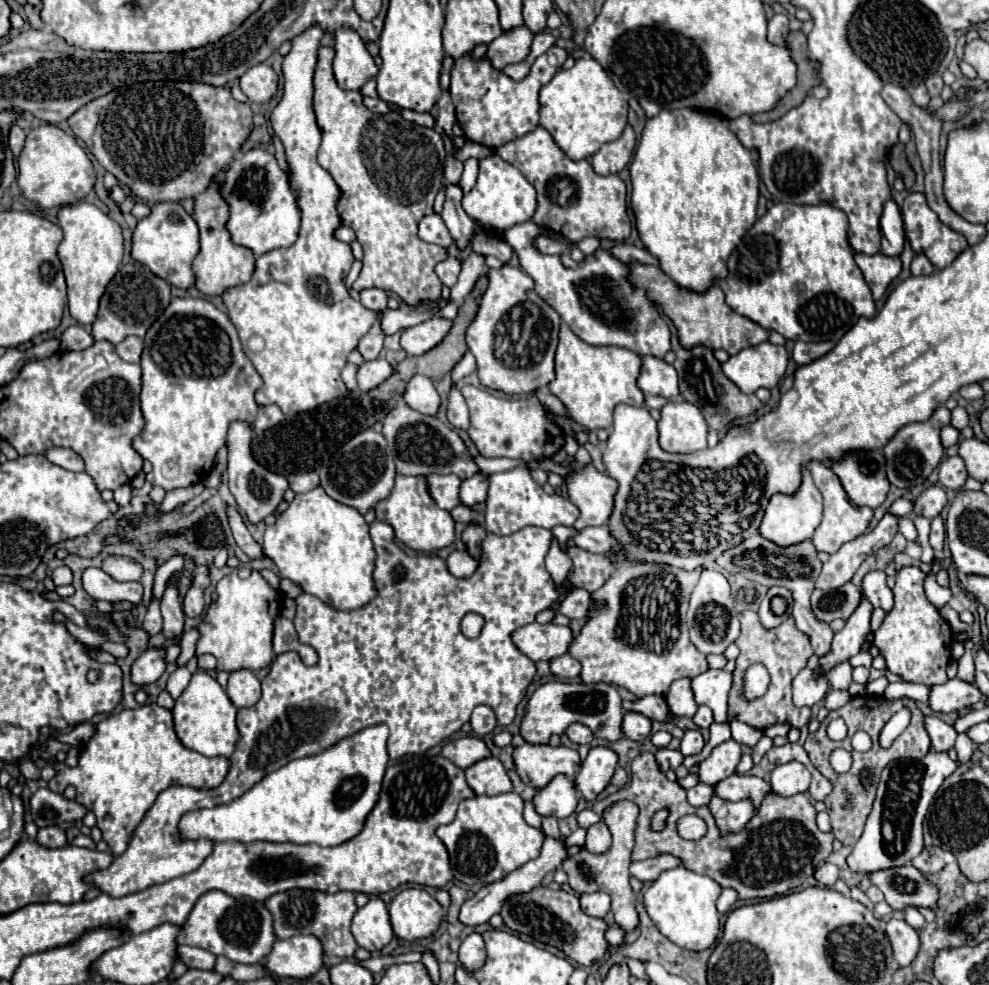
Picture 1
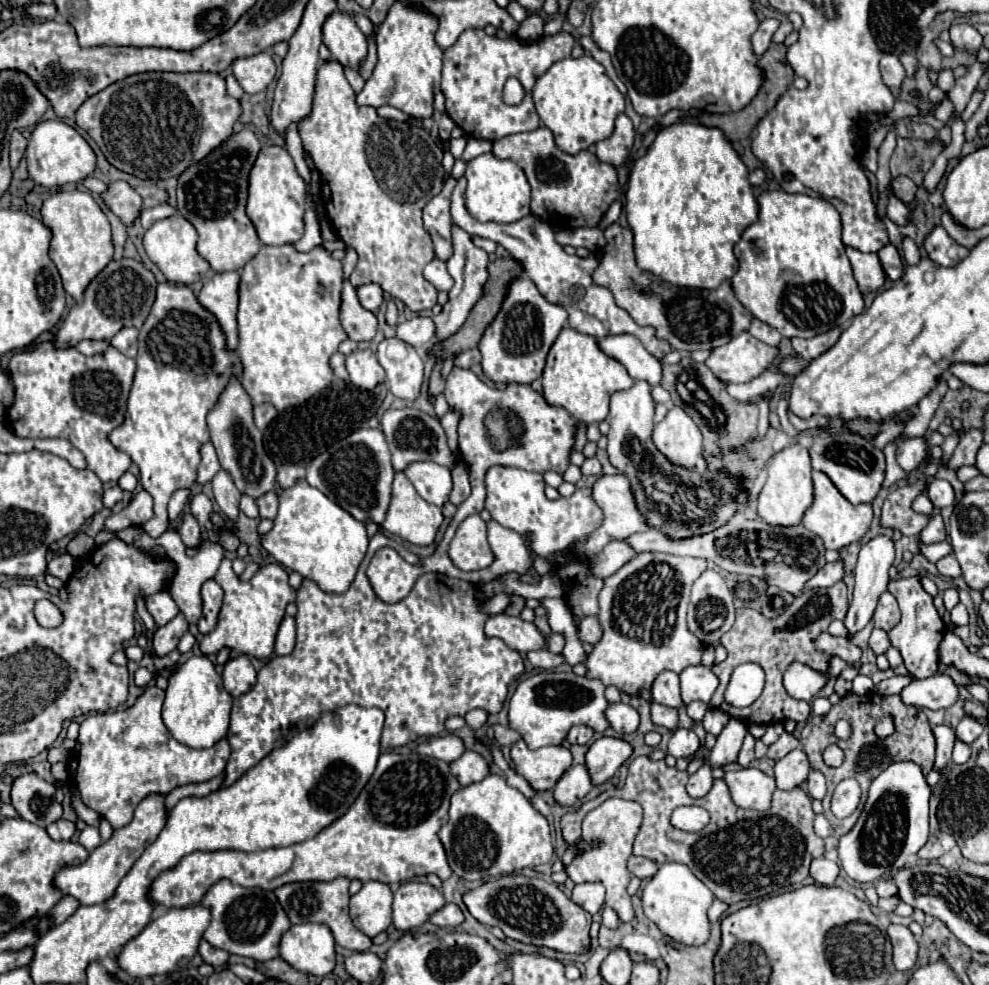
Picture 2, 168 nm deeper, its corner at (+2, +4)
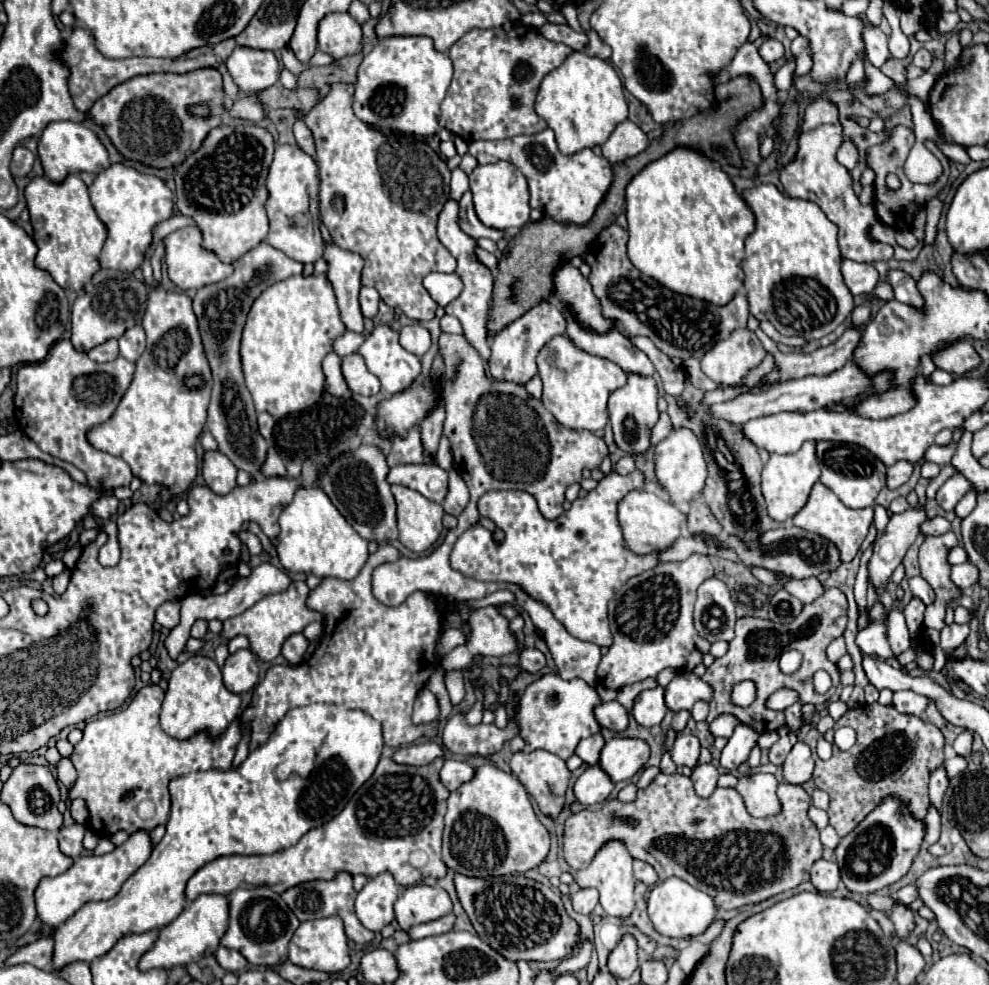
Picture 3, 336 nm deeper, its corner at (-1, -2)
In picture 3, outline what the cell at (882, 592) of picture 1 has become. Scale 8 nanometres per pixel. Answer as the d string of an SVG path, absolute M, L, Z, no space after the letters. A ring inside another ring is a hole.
M891 609L887 613L887 639L889 639L889 645L891 645L895 655L899 655L907 647L911 647L905 617L903 617L903 613L899 609Z

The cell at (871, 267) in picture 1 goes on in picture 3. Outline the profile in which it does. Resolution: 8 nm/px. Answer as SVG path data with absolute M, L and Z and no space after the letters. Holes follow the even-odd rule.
M845 259L841 265L841 273L853 295L871 293L879 283L879 273L869 263L857 263L857 261Z

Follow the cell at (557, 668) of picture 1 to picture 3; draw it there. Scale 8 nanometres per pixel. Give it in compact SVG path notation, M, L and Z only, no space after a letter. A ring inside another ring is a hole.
M523 649L521 651L521 667L529 673L537 673L545 667L545 655L539 649Z

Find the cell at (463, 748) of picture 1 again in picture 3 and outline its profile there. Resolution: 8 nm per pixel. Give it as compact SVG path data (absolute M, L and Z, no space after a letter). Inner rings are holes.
M435 741L409 745L409 747L395 751L393 755L393 759L403 765L427 765L427 763L433 763L433 759L437 757L445 757L445 751Z

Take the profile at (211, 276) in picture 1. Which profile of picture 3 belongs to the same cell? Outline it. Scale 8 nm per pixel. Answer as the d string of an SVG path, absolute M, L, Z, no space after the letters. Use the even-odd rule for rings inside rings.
M245 123L221 125L207 135L205 143L201 145L201 151L193 153L189 159L185 159L181 167L177 167L177 177L175 177L177 209L195 221L195 225L203 235L203 247L213 251L223 263L235 263L241 255L257 247L267 237L269 225L263 203L267 199L265 179L269 165L273 161L273 147L275 147L273 137L263 127L245 125Z

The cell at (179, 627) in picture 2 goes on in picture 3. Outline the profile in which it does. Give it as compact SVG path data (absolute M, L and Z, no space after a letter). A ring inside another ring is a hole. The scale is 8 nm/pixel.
M263 563L259 567L255 567L251 571L249 577L245 579L239 579L227 593L223 595L211 595L211 597L201 597L201 595L187 595L181 599L181 621L177 627L171 629L171 633L167 635L165 639L165 649L169 651L169 657L176 660L177 655L185 649L185 643L189 639L189 631L191 631L191 625L197 621L197 619L205 619L205 621L211 621L211 619L219 619L219 621L225 621L229 617L235 617L235 615L241 615L245 609L249 609L253 603L257 603L259 599L263 599L265 595L271 595L271 593L277 593L277 591L285 591L285 587L291 583L289 575L283 573L281 569L275 569L273 565L269 563Z

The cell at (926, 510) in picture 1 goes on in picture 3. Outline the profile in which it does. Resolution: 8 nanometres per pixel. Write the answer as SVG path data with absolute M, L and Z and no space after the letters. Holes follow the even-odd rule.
M955 473L953 477L949 477L941 489L937 491L937 503L941 509L945 511L953 511L955 505L959 503L959 499L965 495L965 491L973 489L973 485L959 473Z

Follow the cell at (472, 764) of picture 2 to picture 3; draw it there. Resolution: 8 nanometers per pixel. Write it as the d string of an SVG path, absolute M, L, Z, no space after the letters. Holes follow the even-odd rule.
M447 759L441 769L441 781L449 791L457 791L463 783L471 781L473 775L475 775L475 769L469 763L457 761L457 759Z

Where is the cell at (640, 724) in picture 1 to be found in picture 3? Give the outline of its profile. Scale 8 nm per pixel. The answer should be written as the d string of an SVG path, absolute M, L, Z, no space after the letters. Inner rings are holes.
M617 701L601 703L599 707L595 707L595 719L599 721L601 727L607 727L615 733L623 733L629 727L629 713Z

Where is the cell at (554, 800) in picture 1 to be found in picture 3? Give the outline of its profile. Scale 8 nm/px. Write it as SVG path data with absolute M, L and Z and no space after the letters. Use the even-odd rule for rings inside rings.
M593 765L579 775L579 779L575 781L573 793L581 805L595 805L605 801L611 789L613 789L611 779L597 765Z

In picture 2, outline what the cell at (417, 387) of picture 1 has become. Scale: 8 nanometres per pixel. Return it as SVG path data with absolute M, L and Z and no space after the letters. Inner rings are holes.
M388 337L378 343L376 357L386 371L388 389L396 397L414 401L424 381L424 363L416 349L398 337Z

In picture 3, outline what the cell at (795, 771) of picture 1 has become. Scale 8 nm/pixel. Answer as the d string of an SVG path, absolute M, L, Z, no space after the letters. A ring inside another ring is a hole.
M799 741L787 755L785 763L783 763L783 777L787 783L791 785L803 785L811 779L813 775L813 755L809 745L805 745L803 741Z

